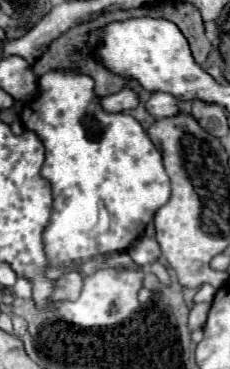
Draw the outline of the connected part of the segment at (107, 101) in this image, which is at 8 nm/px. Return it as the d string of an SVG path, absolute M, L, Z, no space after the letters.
M121 90L117 94L99 98L99 104L103 106L105 112L123 112L137 106L137 96L133 90Z

